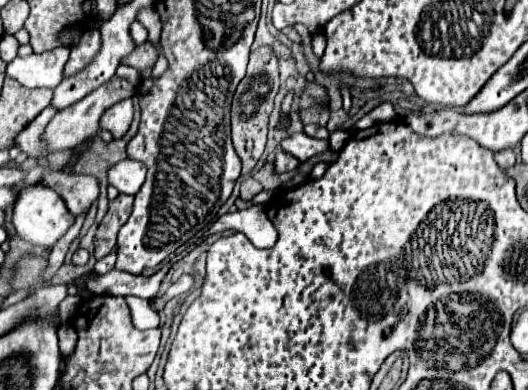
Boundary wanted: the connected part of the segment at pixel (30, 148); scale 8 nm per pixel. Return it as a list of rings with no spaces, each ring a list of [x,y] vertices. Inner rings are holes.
[[[48,105],[40,115],[38,119],[34,119],[34,123],[30,123],[30,127],[26,127],[26,131],[22,131],[22,135],[18,135],[18,147],[24,149],[24,153],[32,155],[32,157],[42,157],[44,153],[44,147],[40,143],[40,135],[46,127],[46,123],[52,119],[52,115],[56,113],[56,109],[52,105]]]

